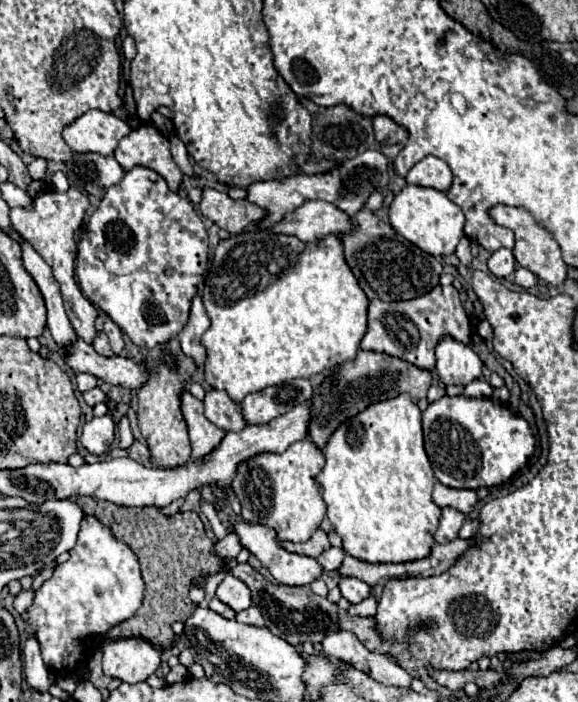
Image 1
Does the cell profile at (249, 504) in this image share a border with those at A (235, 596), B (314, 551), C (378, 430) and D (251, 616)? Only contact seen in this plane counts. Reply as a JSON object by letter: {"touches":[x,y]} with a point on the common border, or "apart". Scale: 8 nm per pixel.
{"A":"apart","B":{"touches":[302,541]},"C":{"touches":[319,486]},"D":"apart"}

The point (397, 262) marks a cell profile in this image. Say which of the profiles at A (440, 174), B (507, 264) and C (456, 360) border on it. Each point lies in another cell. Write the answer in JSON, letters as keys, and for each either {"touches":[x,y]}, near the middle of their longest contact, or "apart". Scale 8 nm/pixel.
{"A":"apart","B":"apart","C":"apart"}

